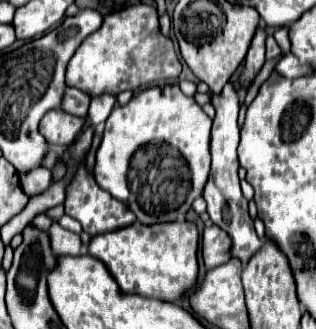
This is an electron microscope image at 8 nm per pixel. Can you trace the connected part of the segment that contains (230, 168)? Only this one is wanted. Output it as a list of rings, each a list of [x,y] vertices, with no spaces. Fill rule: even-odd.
[[[228,83],[224,87],[224,91],[220,95],[212,95],[212,105],[216,107],[216,117],[214,117],[214,125],[212,125],[212,141],[210,141],[210,151],[212,151],[212,171],[210,177],[206,181],[204,187],[204,199],[208,203],[208,215],[212,219],[214,225],[218,225],[220,229],[224,229],[230,239],[232,239],[232,249],[230,255],[234,259],[240,259],[242,265],[246,265],[252,255],[260,249],[260,245],[264,243],[252,225],[252,219],[248,215],[248,201],[244,199],[242,191],[240,191],[240,179],[238,179],[238,89],[236,85]]]

